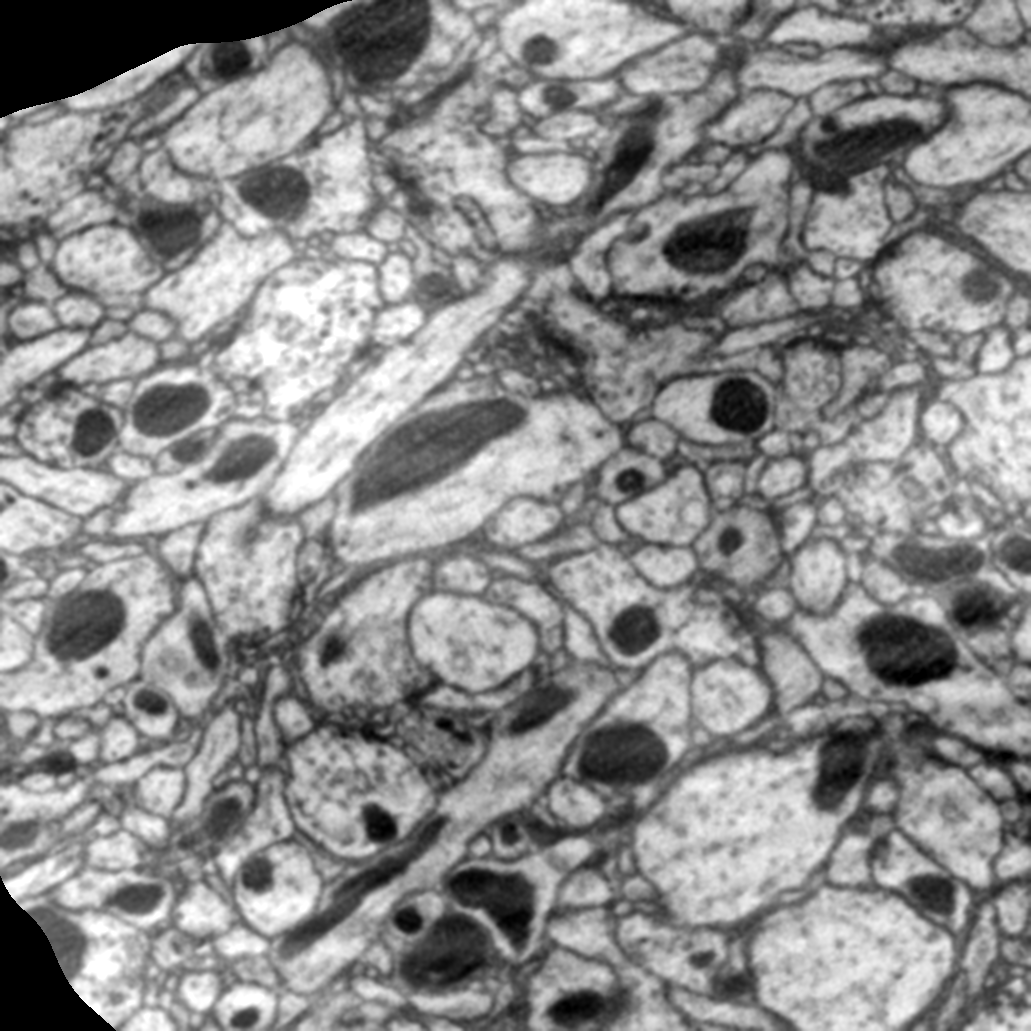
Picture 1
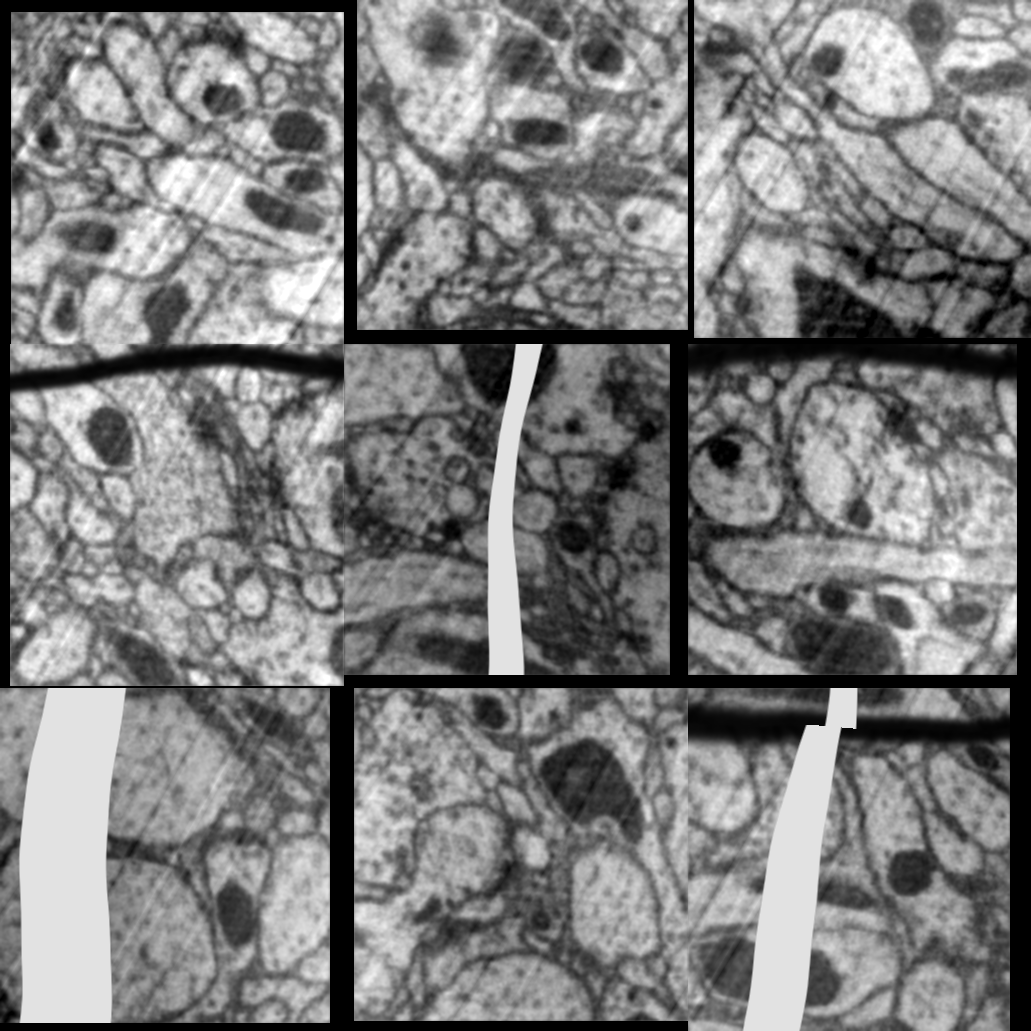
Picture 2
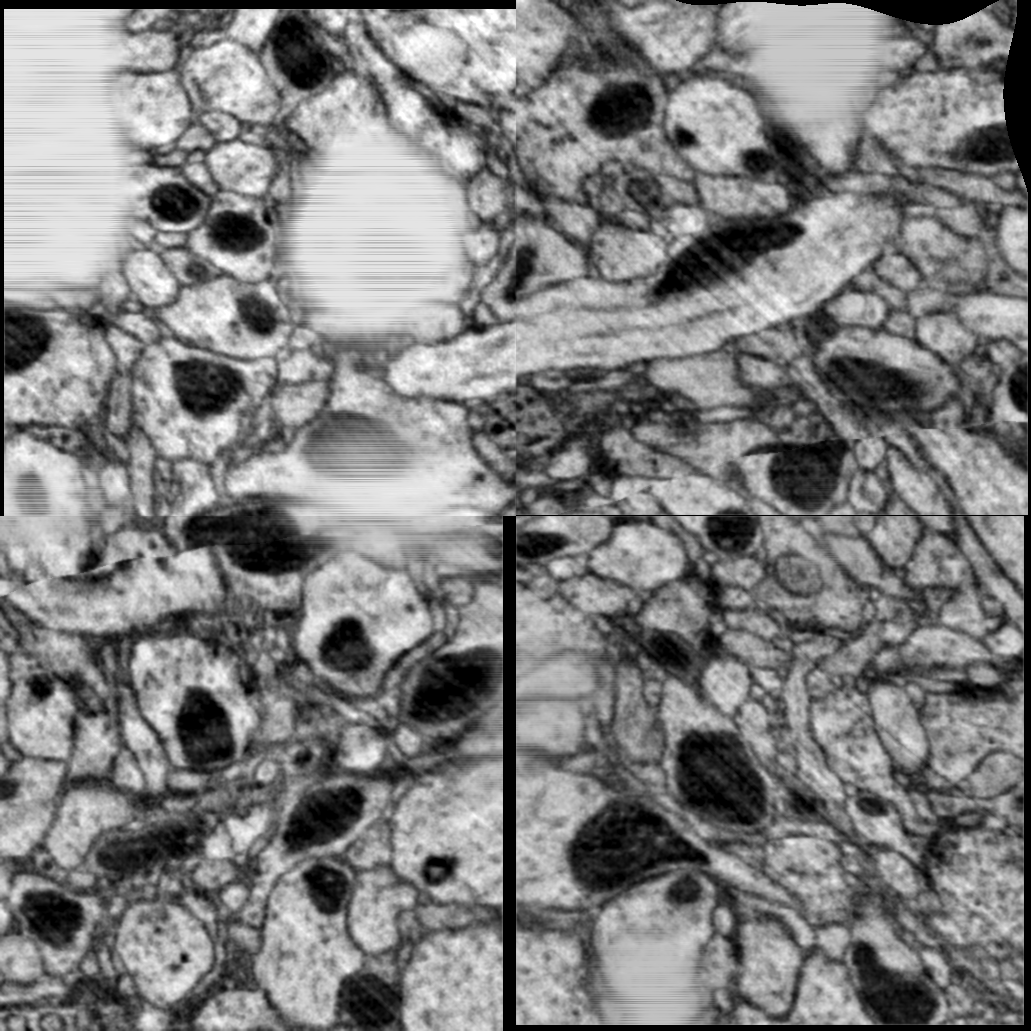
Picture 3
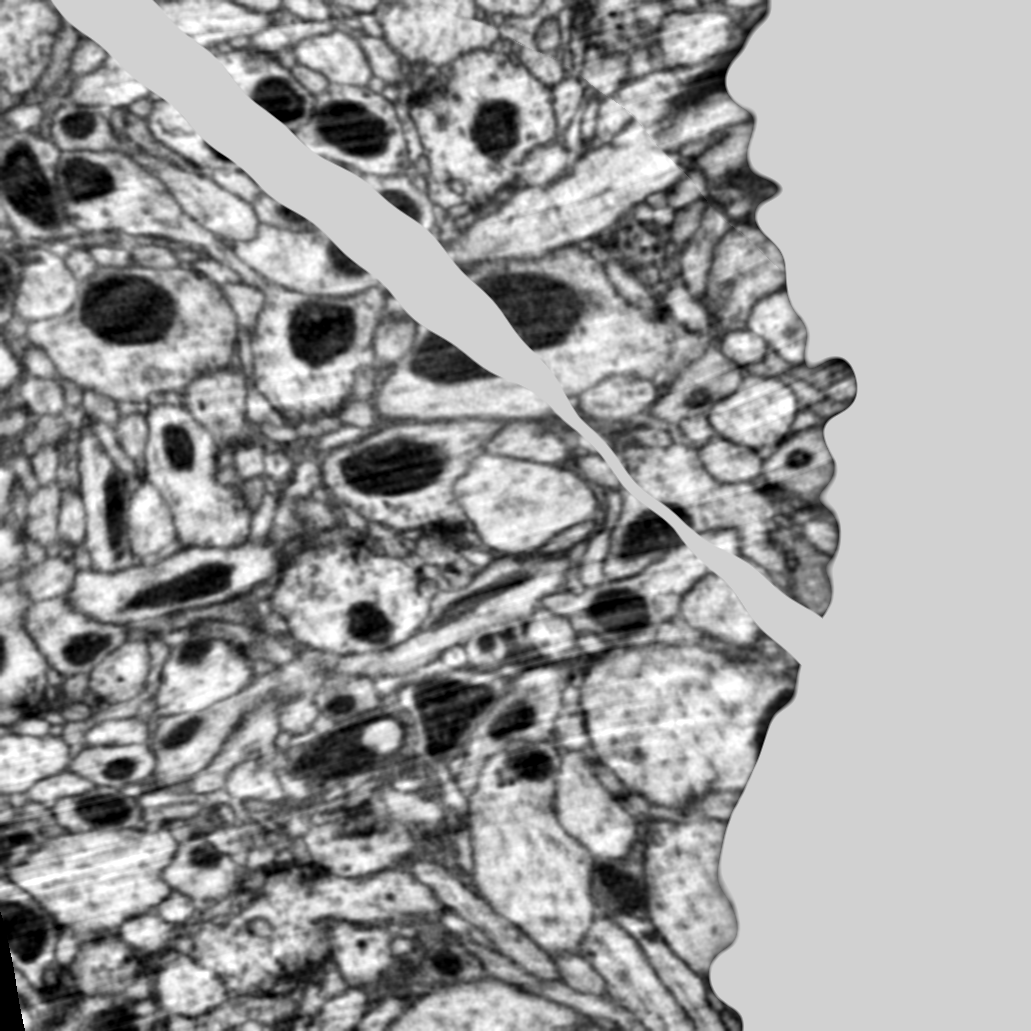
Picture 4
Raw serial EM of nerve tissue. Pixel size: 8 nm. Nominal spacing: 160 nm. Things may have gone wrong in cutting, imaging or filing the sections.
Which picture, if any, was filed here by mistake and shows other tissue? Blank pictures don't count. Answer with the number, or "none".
none

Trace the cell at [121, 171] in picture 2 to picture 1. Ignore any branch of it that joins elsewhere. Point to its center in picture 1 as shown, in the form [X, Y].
[99, 552]

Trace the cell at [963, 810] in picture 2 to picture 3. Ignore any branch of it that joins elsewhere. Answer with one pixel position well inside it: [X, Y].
[640, 554]

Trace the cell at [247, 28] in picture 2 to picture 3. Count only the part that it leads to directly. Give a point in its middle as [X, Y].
[237, 166]

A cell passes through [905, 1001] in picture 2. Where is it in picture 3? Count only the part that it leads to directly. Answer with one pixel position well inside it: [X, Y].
[545, 723]

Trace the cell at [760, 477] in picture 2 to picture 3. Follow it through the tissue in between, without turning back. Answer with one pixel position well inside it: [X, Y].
[43, 713]

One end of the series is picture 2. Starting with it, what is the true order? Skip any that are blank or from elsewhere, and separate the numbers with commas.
2, 1, 4, 3

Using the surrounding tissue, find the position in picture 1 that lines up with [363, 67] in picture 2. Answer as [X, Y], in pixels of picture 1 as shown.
[880, 718]

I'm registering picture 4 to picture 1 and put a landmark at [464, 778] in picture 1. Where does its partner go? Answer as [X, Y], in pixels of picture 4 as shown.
[461, 596]

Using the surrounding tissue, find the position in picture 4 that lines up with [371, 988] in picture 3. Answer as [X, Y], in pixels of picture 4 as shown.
[614, 882]

